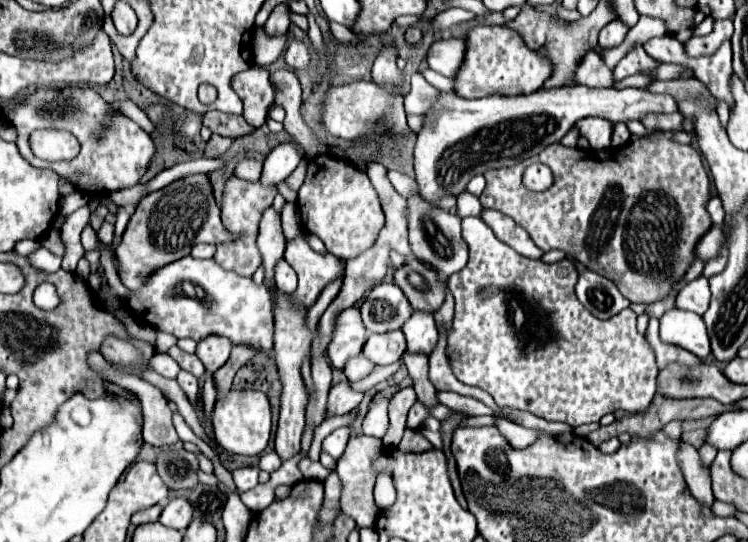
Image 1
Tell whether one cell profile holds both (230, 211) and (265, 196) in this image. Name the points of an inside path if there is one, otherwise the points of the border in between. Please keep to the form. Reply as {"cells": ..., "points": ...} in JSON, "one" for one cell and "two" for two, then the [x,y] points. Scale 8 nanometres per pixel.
{"cells":"one","points":[[246,202]]}

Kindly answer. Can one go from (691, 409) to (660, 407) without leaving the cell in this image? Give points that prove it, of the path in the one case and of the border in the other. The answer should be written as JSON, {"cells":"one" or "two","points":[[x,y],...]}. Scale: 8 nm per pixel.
{"cells":"one","points":[[676,407]]}

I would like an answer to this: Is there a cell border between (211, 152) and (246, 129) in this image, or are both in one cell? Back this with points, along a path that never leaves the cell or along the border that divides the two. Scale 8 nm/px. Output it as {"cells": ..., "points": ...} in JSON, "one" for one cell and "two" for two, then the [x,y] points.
{"cells":"two","points":[[212,134],[218,134],[224,137],[234,139]]}

